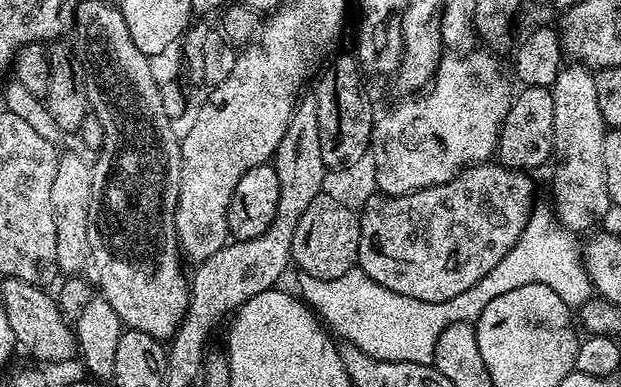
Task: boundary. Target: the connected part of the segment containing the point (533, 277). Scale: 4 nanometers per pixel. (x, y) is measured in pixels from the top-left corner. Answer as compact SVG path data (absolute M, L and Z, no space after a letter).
M536 206L510 254L506 254L486 278L446 302L435 304L394 294L394 290L378 286L378 282L371 280L358 266L342 274L342 278L323 280L301 275L298 292L304 303L341 341L358 346L358 350L368 356L390 362L431 364L434 346L448 324L475 322L498 294L507 294L517 286L550 286L550 290L573 310L593 299L594 289L584 269L582 244L576 240L579 240L577 233L557 224L556 213L551 207Z

